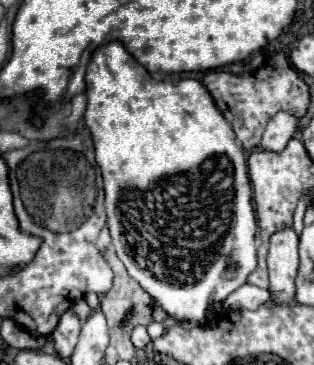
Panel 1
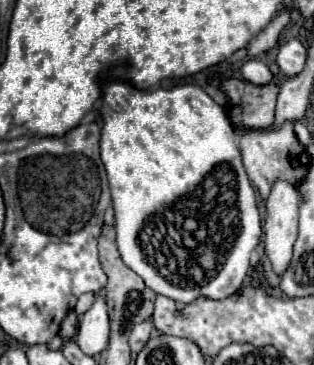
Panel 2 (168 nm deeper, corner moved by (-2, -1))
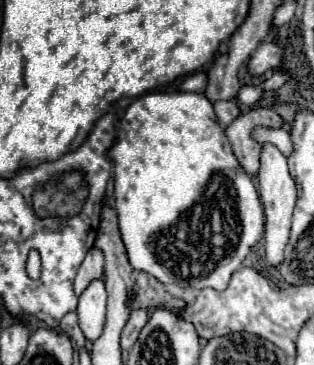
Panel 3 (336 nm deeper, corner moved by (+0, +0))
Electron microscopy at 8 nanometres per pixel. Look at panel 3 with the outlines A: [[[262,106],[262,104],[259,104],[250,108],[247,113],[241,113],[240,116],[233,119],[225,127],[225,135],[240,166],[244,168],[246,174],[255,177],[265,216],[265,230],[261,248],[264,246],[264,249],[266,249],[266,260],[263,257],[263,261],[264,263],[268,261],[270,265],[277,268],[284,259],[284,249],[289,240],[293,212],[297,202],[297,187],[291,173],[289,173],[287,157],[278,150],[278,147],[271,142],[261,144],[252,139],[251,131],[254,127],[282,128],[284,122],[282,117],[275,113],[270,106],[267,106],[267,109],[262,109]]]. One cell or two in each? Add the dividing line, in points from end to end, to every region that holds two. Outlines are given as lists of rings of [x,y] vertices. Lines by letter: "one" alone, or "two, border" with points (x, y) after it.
A: two, border (261, 144), (258, 159), (259, 166), (256, 169), (255, 177)

